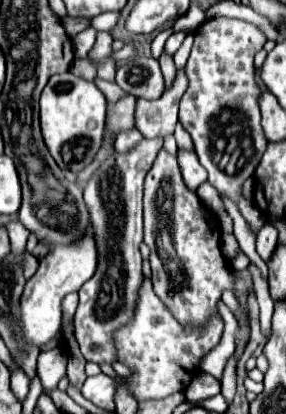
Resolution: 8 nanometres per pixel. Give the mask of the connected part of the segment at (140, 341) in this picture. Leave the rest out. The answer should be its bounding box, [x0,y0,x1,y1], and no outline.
[114,280,222,398]

